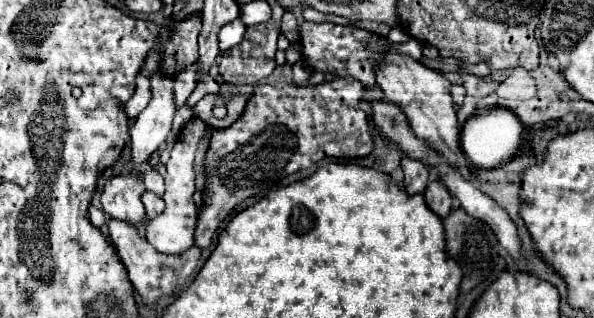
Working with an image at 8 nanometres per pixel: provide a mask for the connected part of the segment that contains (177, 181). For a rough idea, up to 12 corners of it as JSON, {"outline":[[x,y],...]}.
{"outline":[[206,124],[182,128],[166,164],[166,210],[146,240],[176,256],[194,246],[192,164]]}

